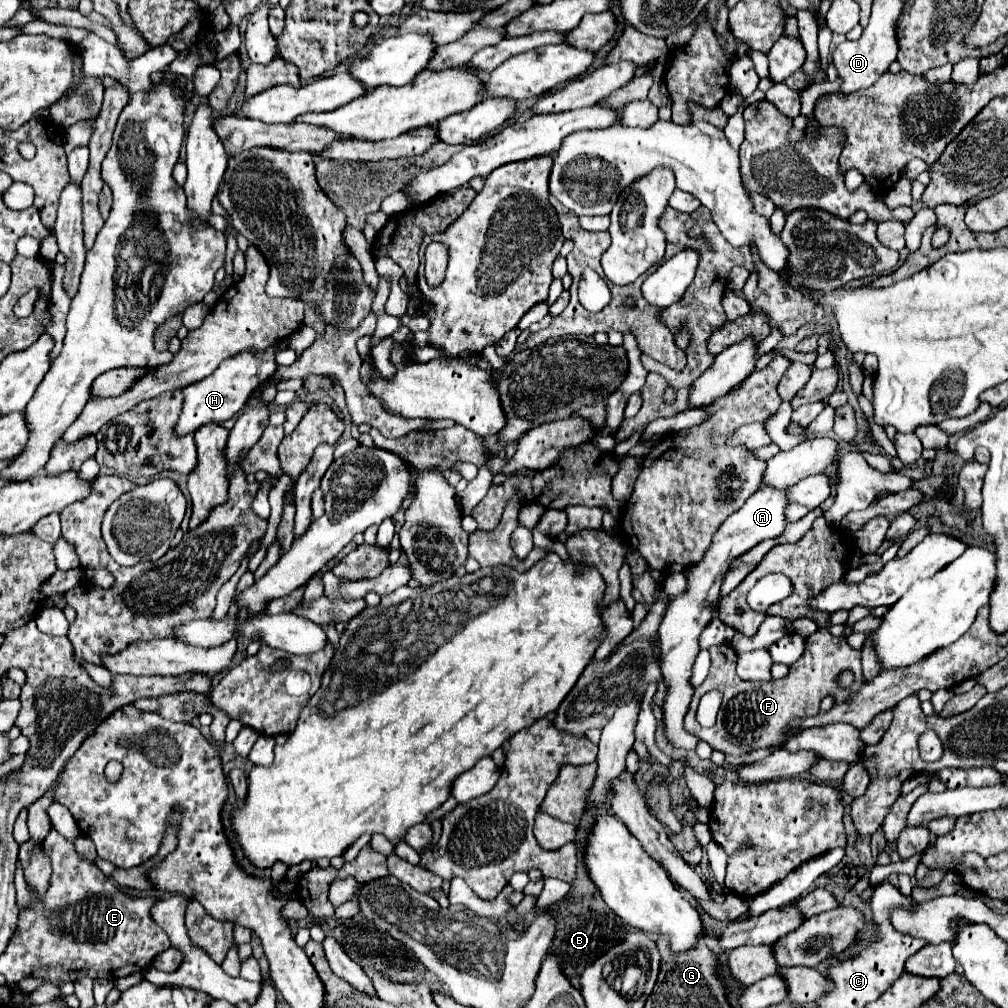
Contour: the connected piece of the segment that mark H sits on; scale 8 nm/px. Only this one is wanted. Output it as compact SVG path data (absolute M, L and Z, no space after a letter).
M280 342L280 344L274 344L270 348L266 348L264 352L258 352L256 356L252 356L250 352L244 352L240 356L234 356L232 360L224 360L224 364L218 366L218 370L196 382L196 384L190 384L186 386L182 392L184 392L184 406L182 406L182 412L180 412L180 418L174 426L174 434L176 436L186 436L186 434L194 434L198 428L206 426L206 424L224 424L228 418L232 418L236 412L242 410L242 406L246 404L250 392L264 380L268 378L272 372L276 372L278 364L274 360L274 354L278 350L286 350L288 344L286 342Z

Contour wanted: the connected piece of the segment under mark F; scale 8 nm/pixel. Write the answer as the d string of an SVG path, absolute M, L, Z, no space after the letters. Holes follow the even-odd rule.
M818 630L805 640L806 648L800 660L790 664L788 676L782 680L774 680L774 684L760 684L760 682L746 682L736 676L736 652L732 650L730 644L720 644L712 646L712 666L710 674L706 680L696 688L690 710L684 720L684 728L698 736L700 740L708 742L714 750L720 750L730 756L742 756L748 754L750 750L766 748L784 732L784 724L788 720L796 720L800 716L814 716L820 708L820 702L824 696L834 694L836 700L846 700L856 688L864 683L862 666L860 666L860 650L854 650L848 646L844 638L834 638L828 630ZM850 670L854 674L854 684L850 688L838 686L838 676L840 672ZM708 690L720 690L724 694L722 708L718 714L718 720L712 728L702 728L698 722L694 722L696 706L698 700L708 692Z

